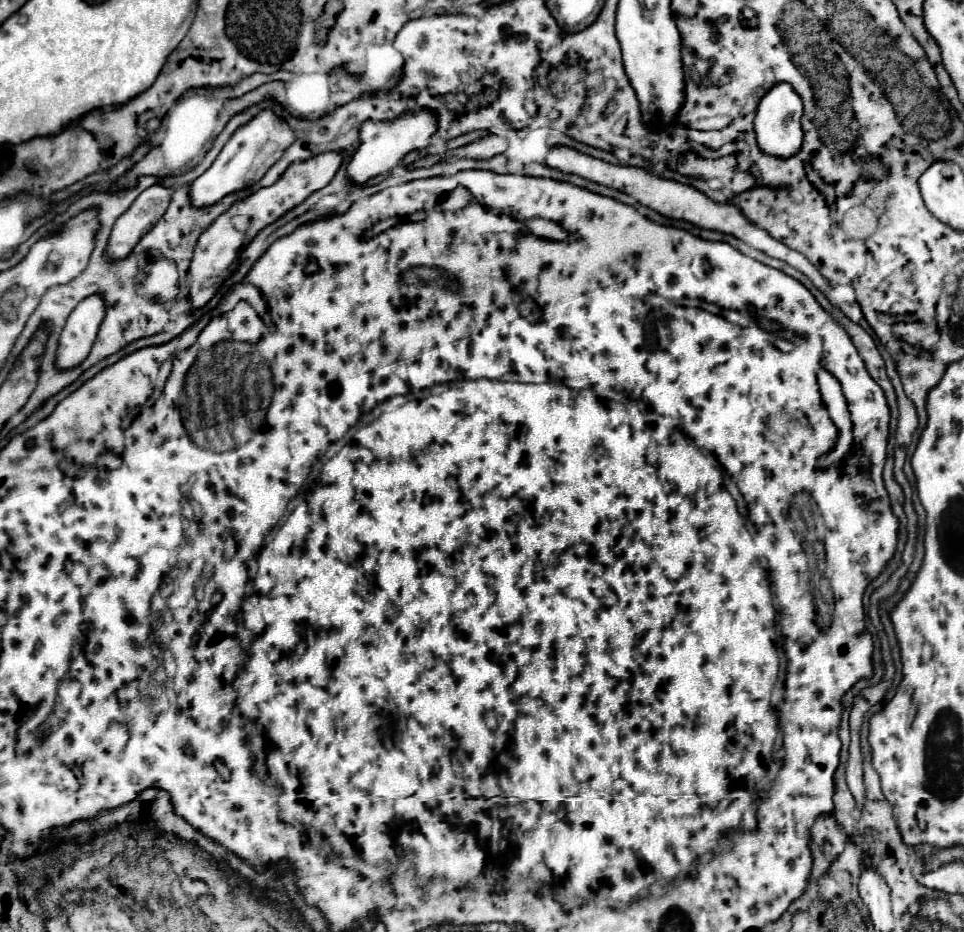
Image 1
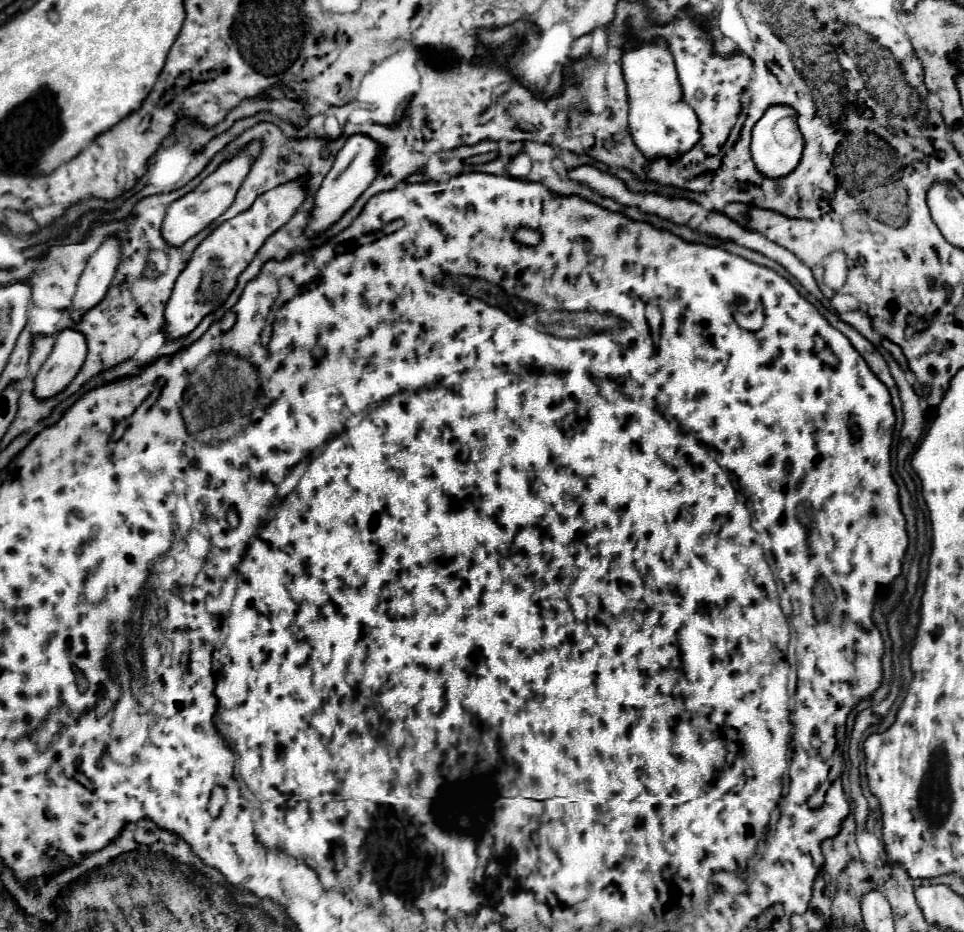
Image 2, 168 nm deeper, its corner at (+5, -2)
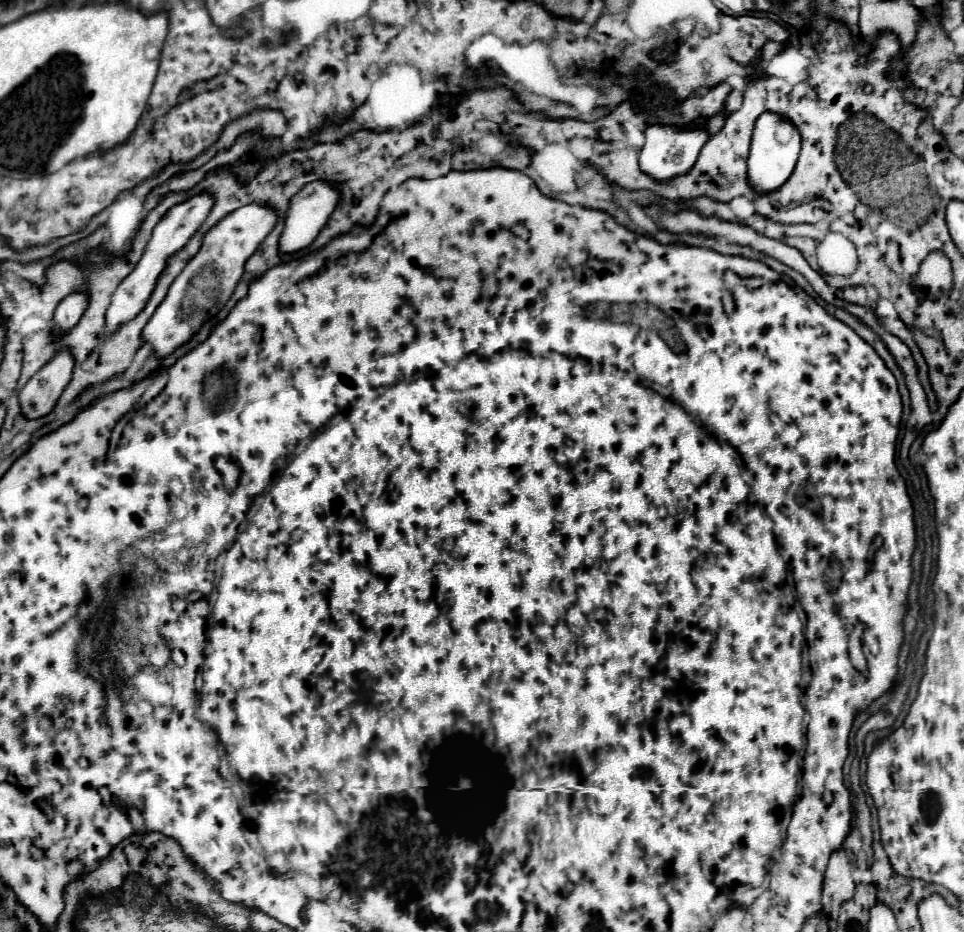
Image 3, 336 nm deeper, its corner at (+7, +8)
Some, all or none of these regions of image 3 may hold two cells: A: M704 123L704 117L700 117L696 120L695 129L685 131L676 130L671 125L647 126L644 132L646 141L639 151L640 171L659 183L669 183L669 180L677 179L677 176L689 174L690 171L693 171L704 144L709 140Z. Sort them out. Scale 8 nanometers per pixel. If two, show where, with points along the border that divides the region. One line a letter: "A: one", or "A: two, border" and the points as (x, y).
A: one

